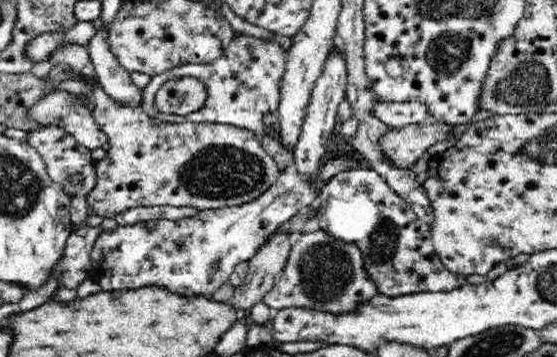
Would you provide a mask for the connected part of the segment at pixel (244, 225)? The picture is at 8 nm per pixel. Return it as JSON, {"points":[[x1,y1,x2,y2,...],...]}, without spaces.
{"points":[[340,156,322,164,318,174,314,176,298,174,291,169,282,171,278,180,265,193,245,205,201,210,192,218,142,221,133,225,119,224,115,230,102,230,90,252,91,276,104,292,136,290,144,286,164,286,174,294,211,296,222,284,229,282,236,265,250,260,281,224,298,214,301,208,316,205,321,188,330,178,342,171,360,167,360,160]]}

